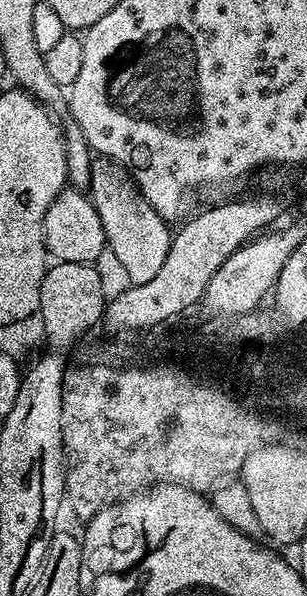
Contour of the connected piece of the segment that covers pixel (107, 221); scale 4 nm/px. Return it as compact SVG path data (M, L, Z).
M99 156L92 161L87 190L95 211L101 216L108 249L117 255L132 285L149 283L157 276L168 256L173 237L170 225L145 200L132 173L110 158Z

